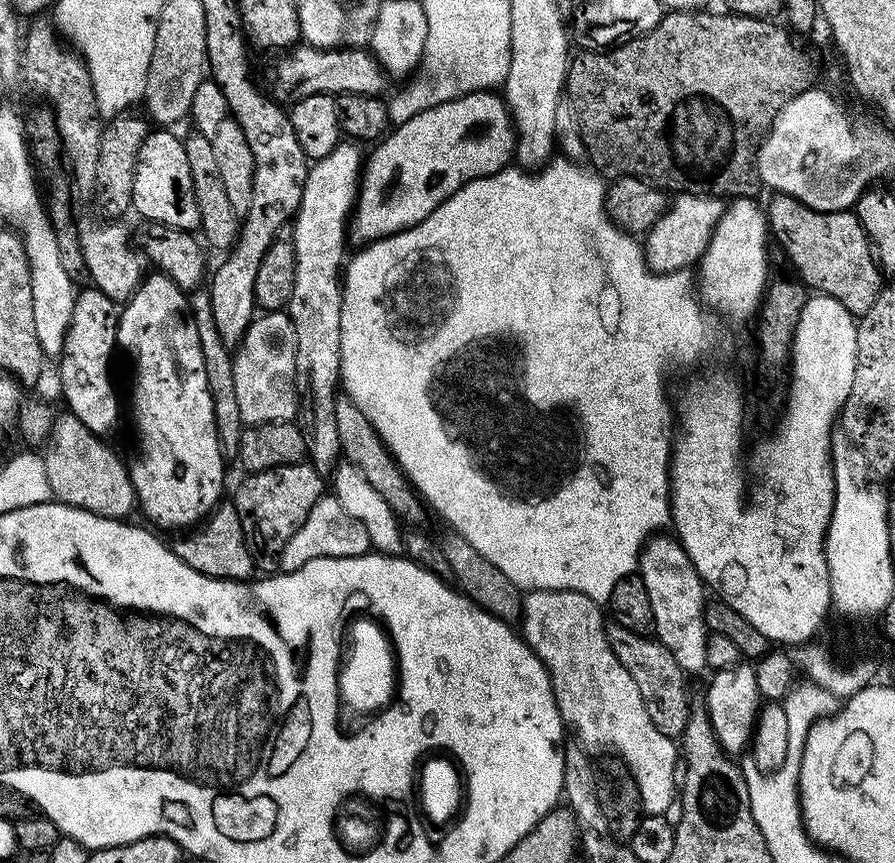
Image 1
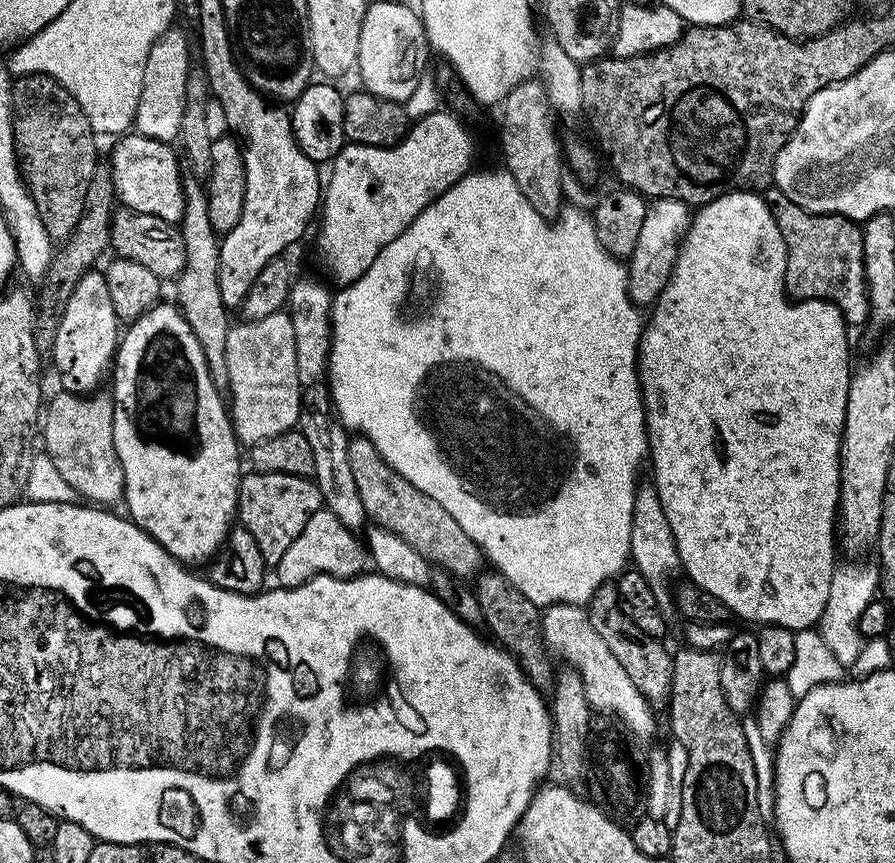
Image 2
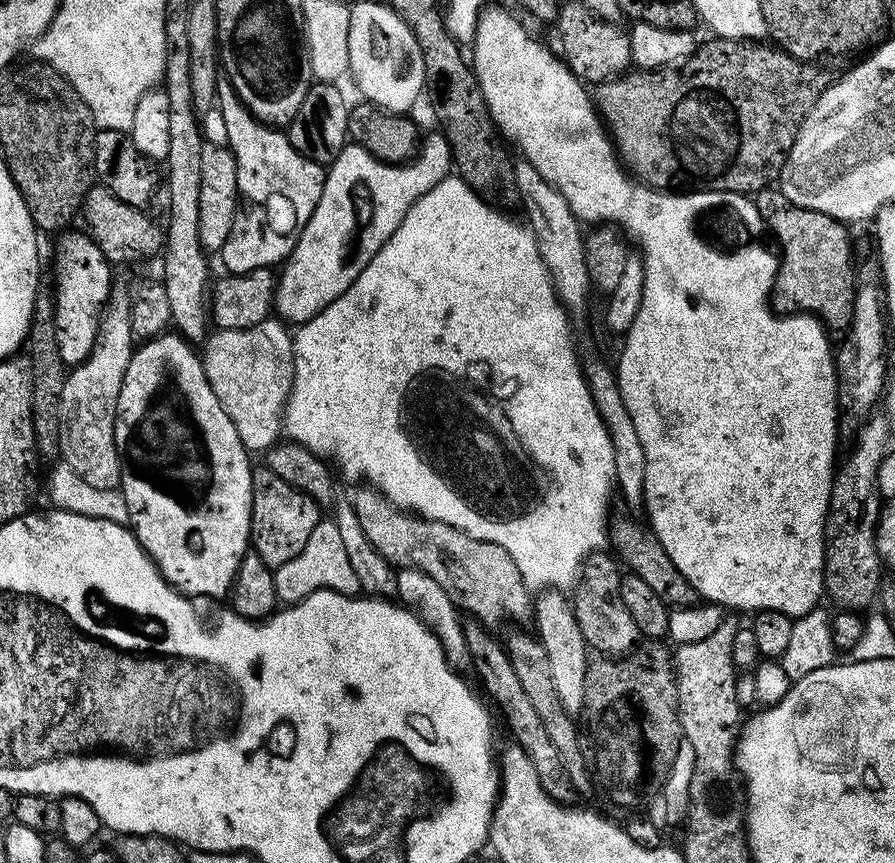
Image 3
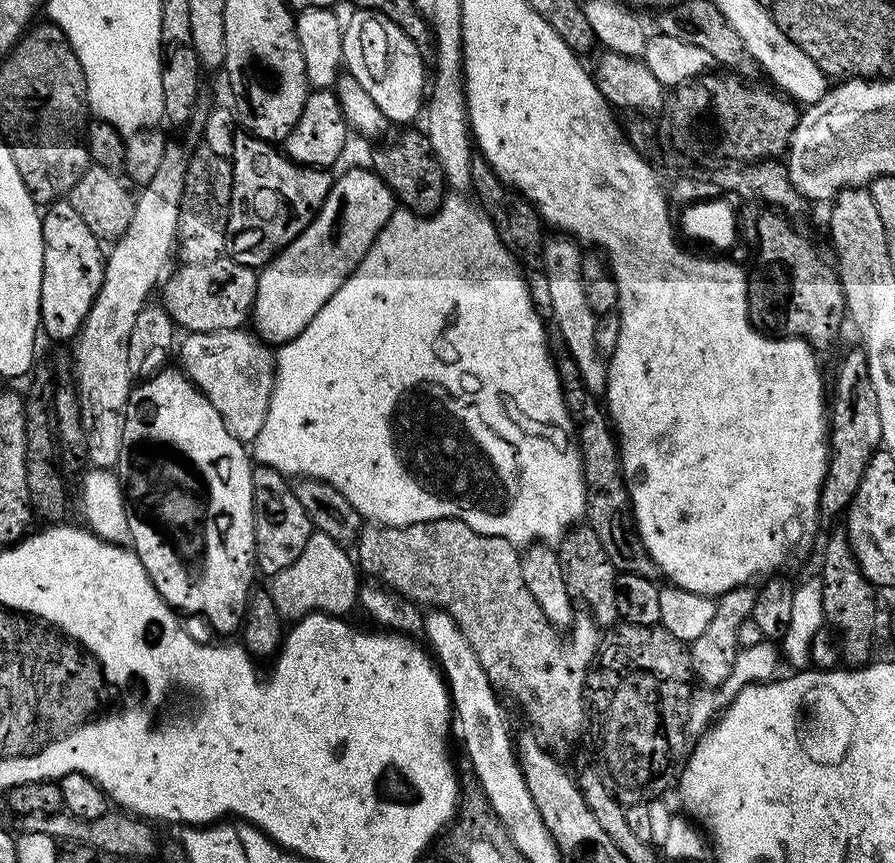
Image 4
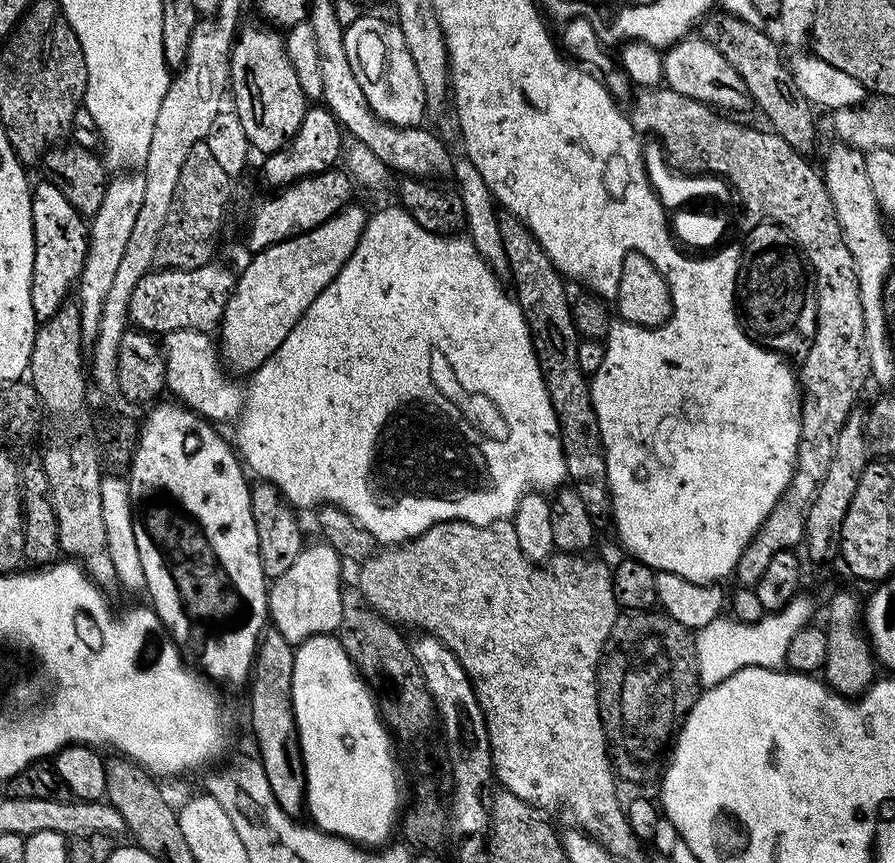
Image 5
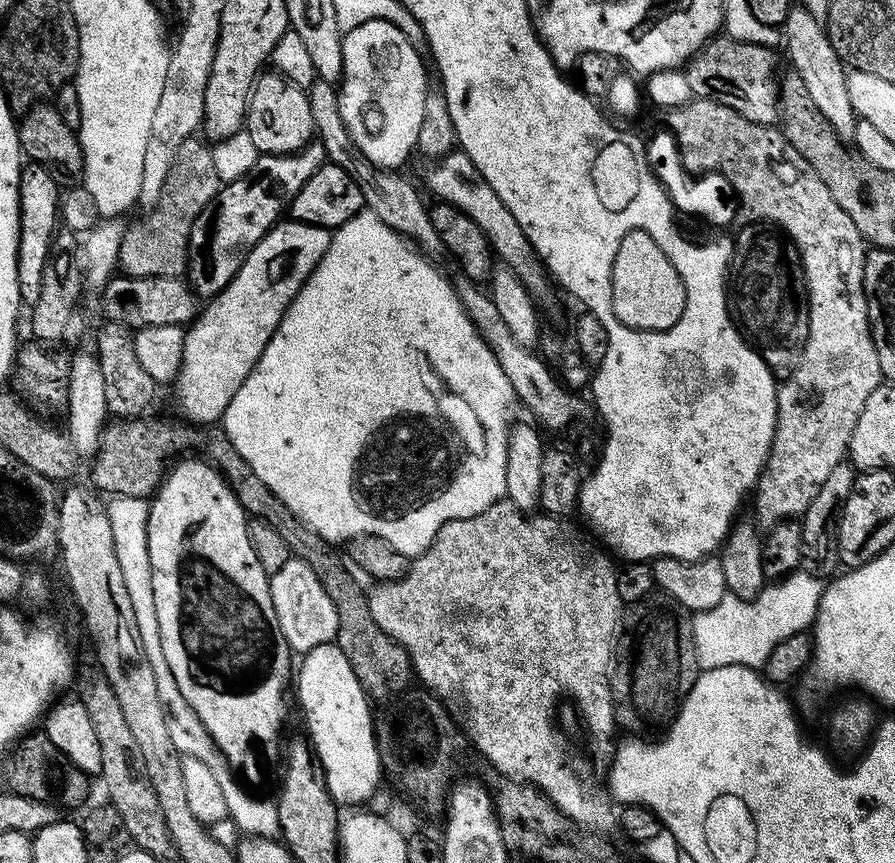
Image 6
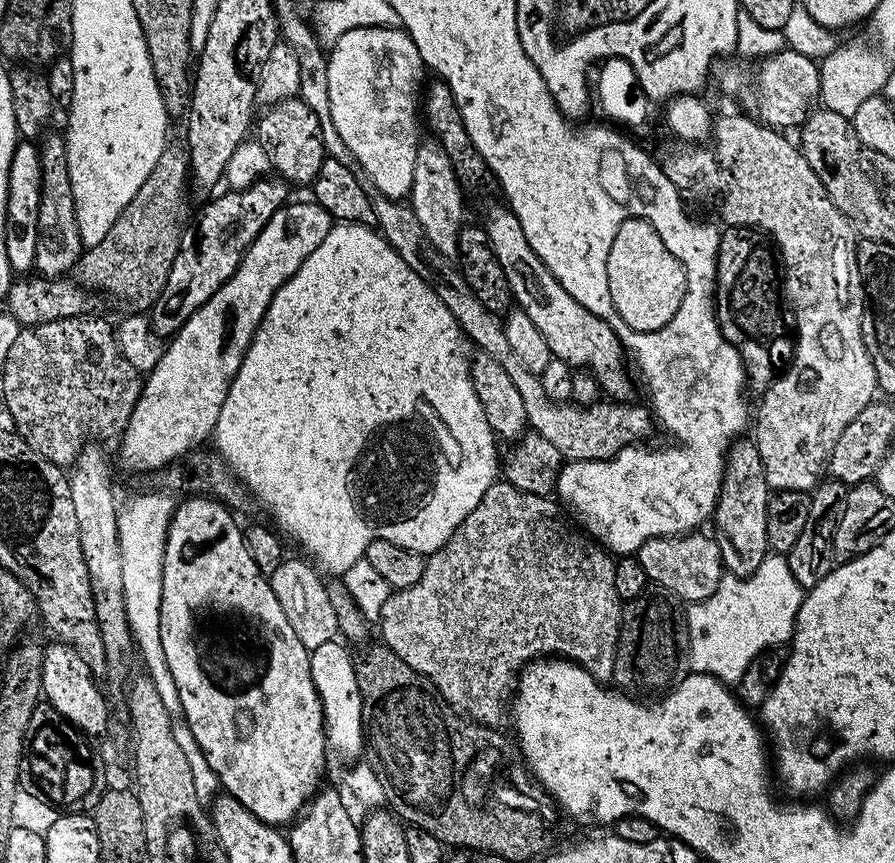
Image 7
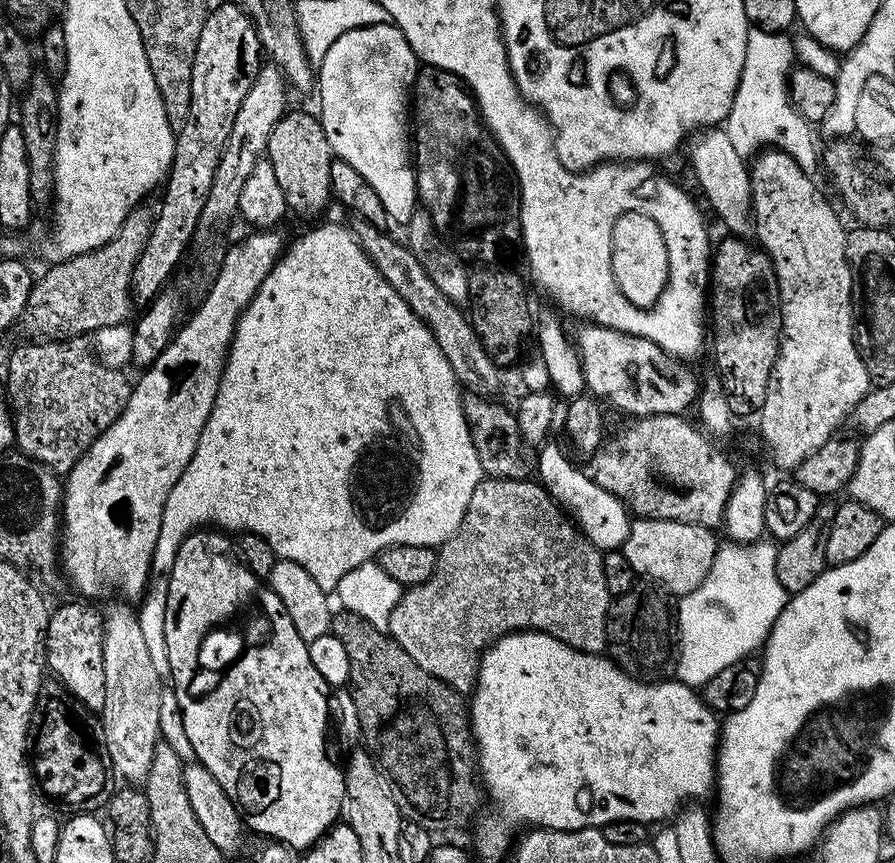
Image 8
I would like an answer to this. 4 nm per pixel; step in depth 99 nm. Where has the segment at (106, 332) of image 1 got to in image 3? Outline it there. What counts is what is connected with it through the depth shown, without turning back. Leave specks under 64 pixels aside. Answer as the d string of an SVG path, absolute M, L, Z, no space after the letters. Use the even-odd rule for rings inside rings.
M64 230L55 237L56 240L56 288L54 287L54 322L57 326L57 342L62 362L67 366L82 363L90 350L94 350L94 342L98 338L100 319L104 316L104 305L112 294L113 265L98 250L87 231L72 232Z

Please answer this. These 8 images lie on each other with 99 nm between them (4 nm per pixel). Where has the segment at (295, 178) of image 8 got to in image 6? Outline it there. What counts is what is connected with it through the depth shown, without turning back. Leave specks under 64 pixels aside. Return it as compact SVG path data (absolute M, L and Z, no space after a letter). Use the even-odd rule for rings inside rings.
M275 70L261 71L252 85L252 97L248 100L246 131L253 140L257 153L269 156L287 156L313 143L314 114L310 114L310 102L305 89L291 84Z

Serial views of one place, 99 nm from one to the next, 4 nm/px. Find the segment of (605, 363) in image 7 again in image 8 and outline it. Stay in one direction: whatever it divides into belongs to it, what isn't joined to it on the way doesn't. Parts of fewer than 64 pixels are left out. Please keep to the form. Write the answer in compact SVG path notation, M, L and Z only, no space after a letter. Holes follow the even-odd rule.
M591 322L585 323L584 328L580 328L574 332L574 347L576 349L576 355L580 358L580 365L582 366L582 374L584 375L584 388L587 389L589 393L596 400L600 402L606 402L609 400L614 407L620 412L625 412L625 417L628 418L639 418L642 416L657 416L658 414L684 414L687 413L687 408L693 407L694 401L697 399L698 395L698 380L692 377L692 372L688 369L689 365L687 363L681 362L679 359L673 358L668 355L668 353L661 350L658 345L654 342L650 342L646 338L641 336L635 336L634 334L626 334L622 330L614 330L613 328L607 328L601 324L594 324Z

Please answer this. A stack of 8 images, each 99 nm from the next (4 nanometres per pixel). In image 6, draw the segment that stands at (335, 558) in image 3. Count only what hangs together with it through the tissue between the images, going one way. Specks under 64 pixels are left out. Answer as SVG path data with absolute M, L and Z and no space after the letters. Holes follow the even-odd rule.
M289 558L286 566L282 566L282 570L271 573L268 585L270 586L270 598L274 602L274 610L278 614L278 626L282 626L282 634L293 653L303 654L314 650L314 646L322 646L335 641L338 630L337 611L334 610L334 604L326 594L326 590L323 589L317 575L314 574L314 570L306 561Z

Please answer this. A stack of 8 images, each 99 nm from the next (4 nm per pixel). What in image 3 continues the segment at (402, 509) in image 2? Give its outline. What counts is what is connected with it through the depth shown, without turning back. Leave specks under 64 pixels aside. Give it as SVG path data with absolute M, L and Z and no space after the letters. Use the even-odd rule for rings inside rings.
M360 486L356 493L350 496L354 510L358 514L358 522L370 538L370 546L382 554L389 564L397 569L416 568L419 572L430 574L442 590L446 590L455 600L457 609L467 614L471 619L480 621L485 626L493 626L499 620L524 620L533 615L533 593L522 582L522 574L518 574L518 566L514 566L514 558L502 550L502 546L494 546L494 542L475 540L470 534L450 526L446 522L425 520L423 516L415 515L407 510L401 510L390 503L381 492L371 486Z

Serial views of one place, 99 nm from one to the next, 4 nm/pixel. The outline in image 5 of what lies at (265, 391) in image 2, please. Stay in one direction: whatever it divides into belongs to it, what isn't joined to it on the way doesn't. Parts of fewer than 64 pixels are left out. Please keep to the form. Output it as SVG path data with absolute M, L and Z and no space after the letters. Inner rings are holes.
M198 330L165 332L162 336L162 353L167 391L172 391L183 407L192 409L196 415L217 425L224 424L227 420L239 421L240 413L244 410L245 389L239 388L231 380L233 377L222 363L217 341L209 333Z

